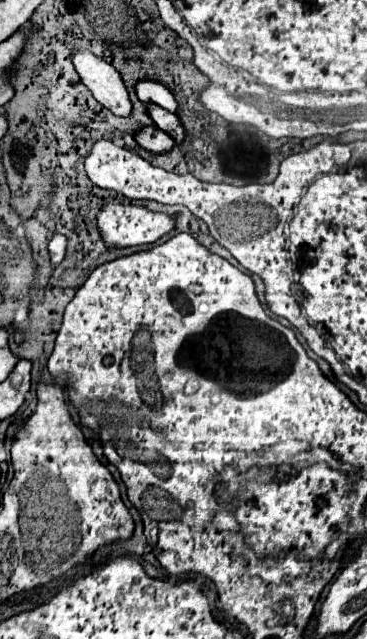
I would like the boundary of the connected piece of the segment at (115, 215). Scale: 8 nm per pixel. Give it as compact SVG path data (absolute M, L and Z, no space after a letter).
M105 205L97 215L107 247L149 245L173 229L173 219L137 205Z

